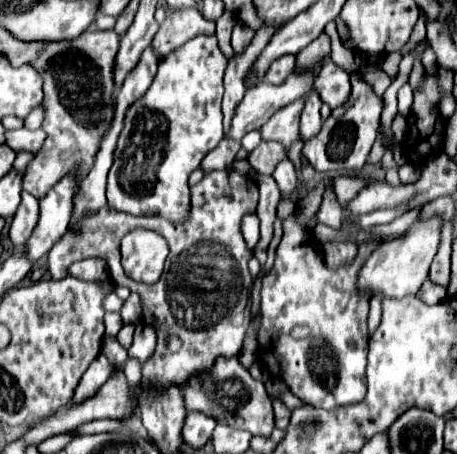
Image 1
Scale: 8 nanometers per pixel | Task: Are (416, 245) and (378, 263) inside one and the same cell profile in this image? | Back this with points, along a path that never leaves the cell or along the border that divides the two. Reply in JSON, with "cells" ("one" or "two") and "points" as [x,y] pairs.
{"cells":"one","points":[[397,260]]}

